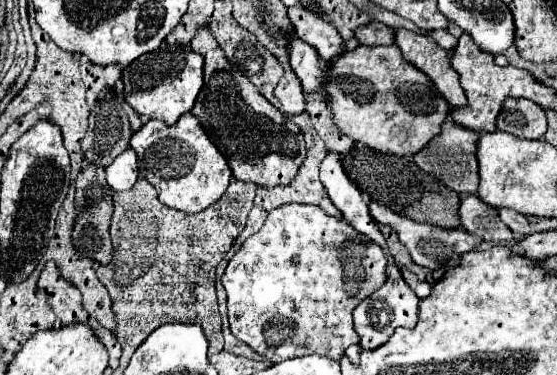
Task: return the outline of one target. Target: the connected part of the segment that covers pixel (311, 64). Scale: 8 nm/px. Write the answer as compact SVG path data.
M298 37L290 39L290 65L302 81L304 93L322 93L324 71L320 69L320 57L312 45Z

